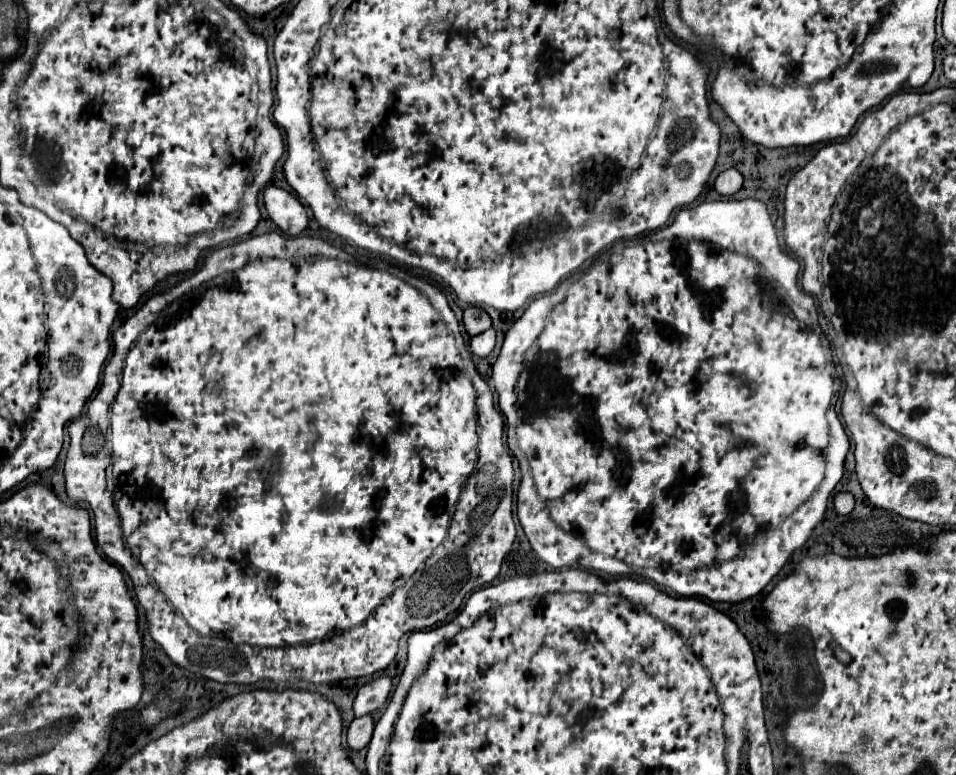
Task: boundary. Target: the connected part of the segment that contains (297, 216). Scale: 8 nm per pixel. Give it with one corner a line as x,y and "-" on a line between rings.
270,185
264,191
264,205
268,217
288,235
300,235
308,227
308,213
304,205
286,189

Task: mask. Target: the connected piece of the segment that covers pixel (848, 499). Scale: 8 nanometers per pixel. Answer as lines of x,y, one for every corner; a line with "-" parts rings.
838,493
838,495
834,497
834,509
836,509
840,515
852,513
852,509
854,509
854,497
852,497
852,493

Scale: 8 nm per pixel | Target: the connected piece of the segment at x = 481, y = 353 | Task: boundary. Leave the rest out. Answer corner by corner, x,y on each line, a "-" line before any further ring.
488,329
488,331
484,331
484,333
480,333
480,335
476,335
476,337
470,339
470,349
478,357
488,357
492,353
494,345
496,345
496,333
494,333
494,329

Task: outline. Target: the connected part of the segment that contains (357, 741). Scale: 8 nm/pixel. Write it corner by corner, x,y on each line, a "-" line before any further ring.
356,717
350,727
348,727
348,733
346,733
346,741
348,741
348,747
352,751
360,751
364,749
368,743
370,743
370,737
372,737
372,729
374,729
374,721
372,717

